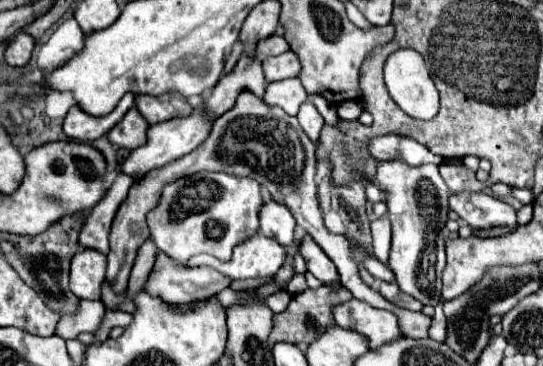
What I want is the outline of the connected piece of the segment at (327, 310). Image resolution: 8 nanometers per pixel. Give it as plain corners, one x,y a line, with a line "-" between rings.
334,284
334,286
320,286
318,290
304,290
300,294
296,294
288,308
280,314
274,314
272,322
274,322
274,328
268,336
268,342
274,346
278,342
290,342
290,344
296,344
300,346
302,350
306,350
306,346
310,342
314,342
314,338
318,338
318,334
324,334
330,326
336,326
334,322
334,306
338,304
346,304
348,300
352,298
352,294
340,286
340,284

